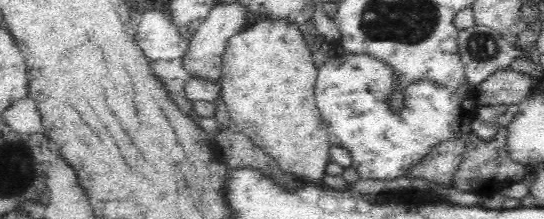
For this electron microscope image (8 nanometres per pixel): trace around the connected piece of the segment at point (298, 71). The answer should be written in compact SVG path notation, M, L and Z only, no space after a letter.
M252 18L249 24L228 40L223 54L219 83L220 95L231 116L232 126L244 133L256 146L268 153L282 172L292 174L302 182L320 182L326 176L330 162L330 138L325 122L314 102L314 82L318 68L297 24L283 20Z

